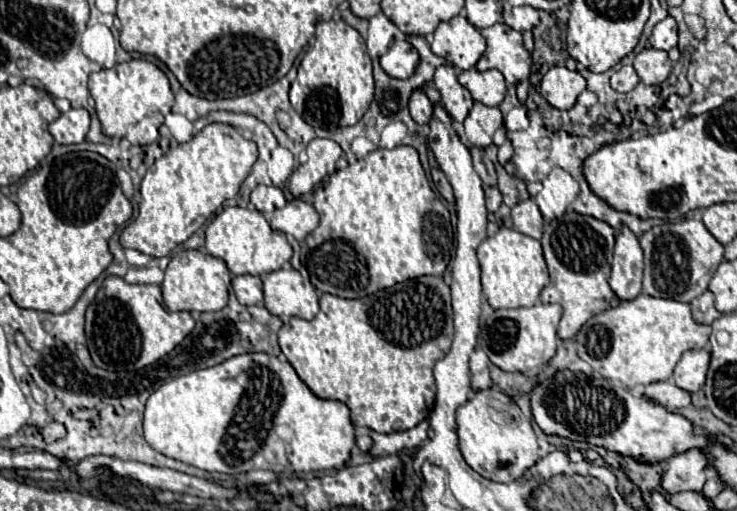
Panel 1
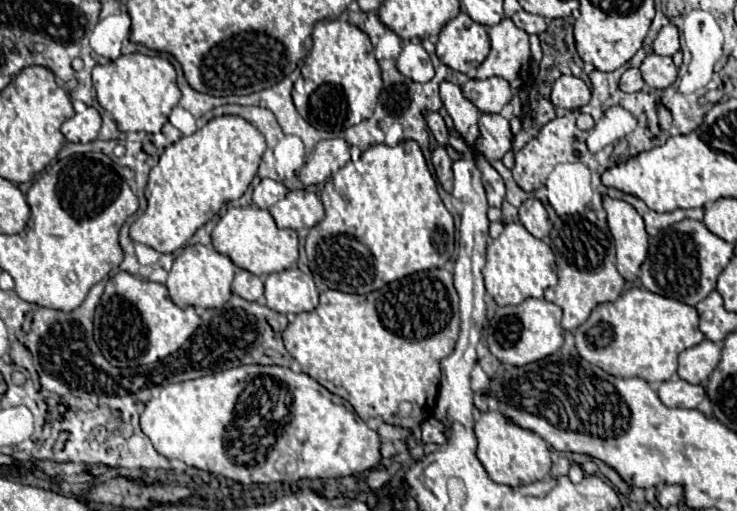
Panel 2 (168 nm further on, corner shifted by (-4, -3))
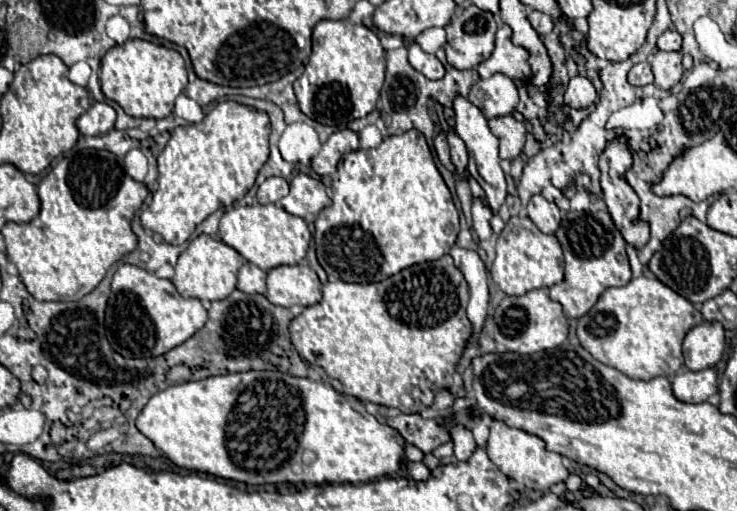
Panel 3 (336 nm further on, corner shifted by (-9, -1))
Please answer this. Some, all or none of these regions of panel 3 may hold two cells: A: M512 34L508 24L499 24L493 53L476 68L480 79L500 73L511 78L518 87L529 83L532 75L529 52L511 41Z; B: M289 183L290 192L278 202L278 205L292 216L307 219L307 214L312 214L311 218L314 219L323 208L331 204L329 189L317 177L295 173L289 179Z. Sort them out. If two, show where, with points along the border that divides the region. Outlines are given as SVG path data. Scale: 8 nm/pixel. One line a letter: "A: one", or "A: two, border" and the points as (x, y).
A: one
B: one

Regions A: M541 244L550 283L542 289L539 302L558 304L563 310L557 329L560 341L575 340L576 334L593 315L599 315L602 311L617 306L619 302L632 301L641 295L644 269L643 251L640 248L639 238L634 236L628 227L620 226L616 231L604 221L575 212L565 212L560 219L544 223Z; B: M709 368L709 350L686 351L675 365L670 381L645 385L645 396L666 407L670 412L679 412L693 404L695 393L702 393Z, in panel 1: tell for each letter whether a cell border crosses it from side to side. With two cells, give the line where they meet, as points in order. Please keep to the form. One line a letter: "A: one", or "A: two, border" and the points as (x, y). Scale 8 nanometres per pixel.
A: two, border (616, 231), (607, 283), (619, 301)
B: two, border (670, 381), (682, 388), (693, 395)

